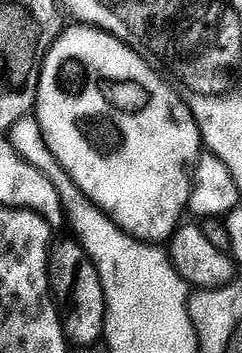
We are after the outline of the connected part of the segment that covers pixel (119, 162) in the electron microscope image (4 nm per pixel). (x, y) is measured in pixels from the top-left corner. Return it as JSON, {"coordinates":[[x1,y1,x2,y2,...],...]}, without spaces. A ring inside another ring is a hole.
{"coordinates":[[68,26,61,36,53,42,52,48,42,56,42,62,44,62,44,65,40,68,40,76,38,68,34,115,40,123,46,146,54,154,54,158,64,167,68,177,83,190,84,194,89,196,115,222,117,228,121,228,128,235,135,236,136,239,145,242,167,241,181,223,182,217,180,215,185,215,188,199,192,193,190,166,195,165,202,152,202,141,200,131,196,129,196,121,191,118,176,120,175,114,172,113,173,97,166,87,164,77,159,76,142,57,134,54,134,50,127,48,109,32,101,32,100,29,91,26]]}

